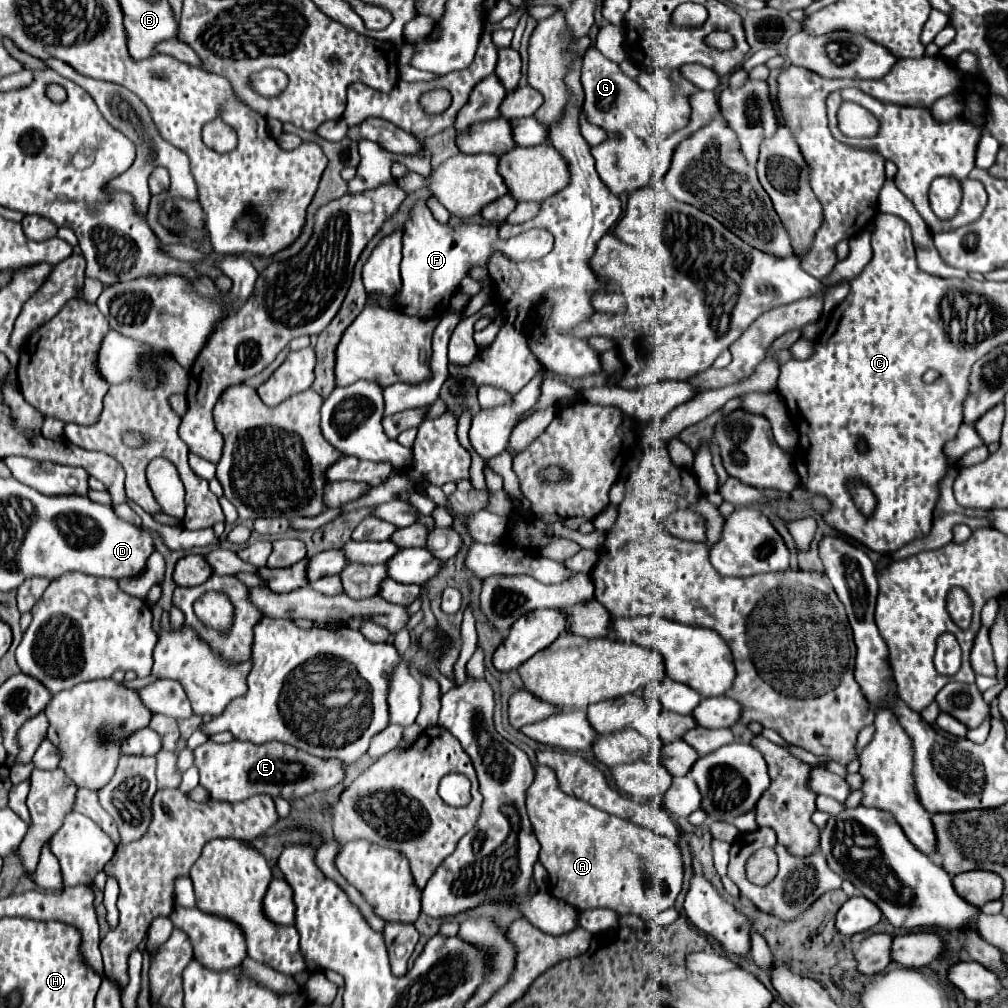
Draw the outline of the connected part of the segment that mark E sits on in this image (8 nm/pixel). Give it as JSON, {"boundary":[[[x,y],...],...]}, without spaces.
{"boundary":[[[213,741],[203,743],[195,749],[195,767],[201,775],[201,787],[205,787],[215,801],[223,803],[241,803],[249,797],[267,793],[281,795],[285,799],[299,799],[311,795],[315,791],[325,791],[337,785],[343,779],[343,767],[335,763],[335,759],[315,759],[307,751],[285,743],[247,743],[247,741],[231,741],[227,745],[219,745]]]}

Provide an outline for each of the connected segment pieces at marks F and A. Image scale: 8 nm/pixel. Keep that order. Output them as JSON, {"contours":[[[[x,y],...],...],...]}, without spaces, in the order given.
{"contours":[[[[417,199],[413,209],[409,211],[409,219],[405,223],[403,233],[403,261],[401,261],[401,291],[399,295],[371,295],[371,303],[379,303],[401,311],[405,315],[415,315],[423,319],[439,319],[445,315],[449,307],[449,299],[459,291],[461,281],[469,277],[473,267],[489,267],[489,259],[495,253],[505,255],[507,259],[519,261],[535,261],[547,255],[553,249],[553,239],[549,231],[531,229],[511,239],[499,237],[499,227],[495,225],[477,225],[477,223],[461,223],[457,227],[439,223],[431,209],[423,199]]],[[[535,765],[535,781],[527,789],[527,813],[533,823],[535,837],[541,845],[539,863],[549,873],[551,893],[563,899],[579,911],[587,909],[613,909],[617,915],[633,913],[645,921],[651,921],[661,911],[673,907],[677,895],[683,887],[683,857],[677,843],[669,837],[659,837],[651,829],[641,827],[621,819],[617,815],[605,813],[585,801],[579,801],[559,789],[559,781],[553,771],[545,765]]]]}

